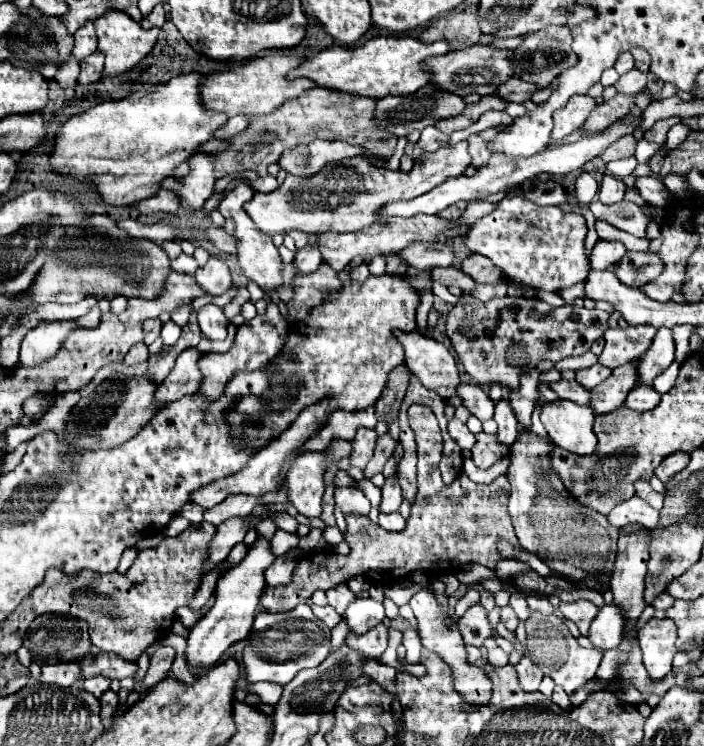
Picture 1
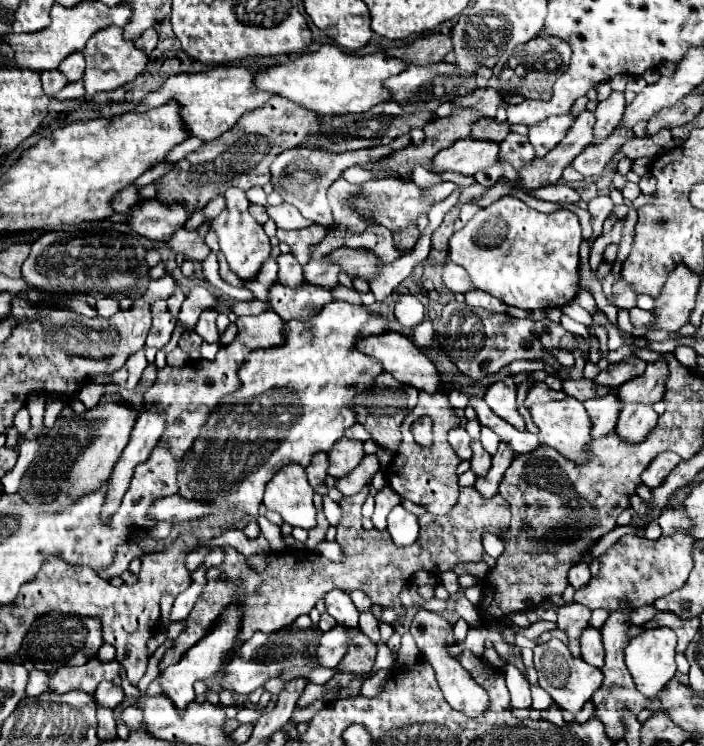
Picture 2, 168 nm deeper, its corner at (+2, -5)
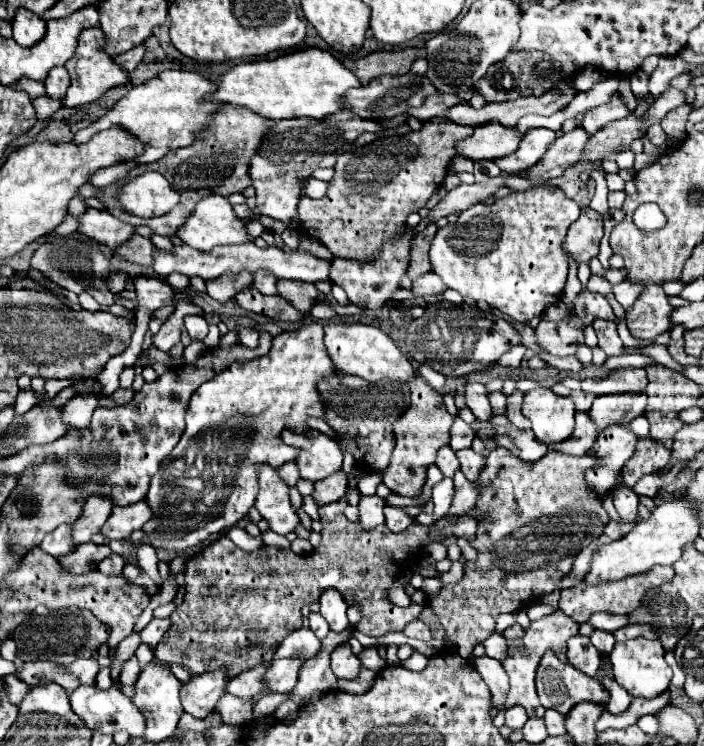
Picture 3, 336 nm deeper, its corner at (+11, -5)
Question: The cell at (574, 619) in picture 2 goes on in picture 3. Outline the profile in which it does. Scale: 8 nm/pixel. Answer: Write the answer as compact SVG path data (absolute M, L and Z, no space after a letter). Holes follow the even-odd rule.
M554 612L550 616L544 616L536 622L532 622L528 628L524 628L524 636L522 638L514 638L514 640L506 640L508 644L508 658L502 660L502 666L508 674L510 680L510 690L504 702L504 710L512 708L512 706L522 706L526 708L528 716L534 718L542 718L544 716L544 708L538 702L538 694L536 694L536 686L534 686L534 678L536 678L536 668L544 656L546 650L552 650L562 662L567 662L567 640L570 636L578 634L578 624L570 618L564 616L564 612Z

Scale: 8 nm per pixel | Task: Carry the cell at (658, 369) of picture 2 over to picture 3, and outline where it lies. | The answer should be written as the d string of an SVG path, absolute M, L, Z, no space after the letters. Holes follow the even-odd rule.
M646 394L642 396L598 396L594 398L588 416L596 424L598 432L612 424L628 424L632 418L644 414Z

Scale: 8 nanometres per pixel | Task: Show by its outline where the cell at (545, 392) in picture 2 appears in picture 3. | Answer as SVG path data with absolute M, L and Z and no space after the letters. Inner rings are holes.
M515 391L512 396L507 397L506 412L512 425L518 428L518 430L531 429L531 422L522 414L522 402L523 394Z

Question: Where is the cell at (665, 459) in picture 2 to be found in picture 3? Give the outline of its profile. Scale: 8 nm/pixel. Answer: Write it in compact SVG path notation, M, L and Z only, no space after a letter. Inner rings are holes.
M652 436L638 438L636 452L622 468L622 482L632 488L644 474L654 474L660 468L664 468L668 460L670 460L670 450L664 444L656 442Z

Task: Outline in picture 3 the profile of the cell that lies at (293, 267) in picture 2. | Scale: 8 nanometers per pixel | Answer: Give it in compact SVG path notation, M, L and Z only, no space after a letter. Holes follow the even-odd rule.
M254 272L252 276L254 276L252 286L260 294L266 294L266 296L274 296L276 294L276 278L274 276L268 276L268 272Z

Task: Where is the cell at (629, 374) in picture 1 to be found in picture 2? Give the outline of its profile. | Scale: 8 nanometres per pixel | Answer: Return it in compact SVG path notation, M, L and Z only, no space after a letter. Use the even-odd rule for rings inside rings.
M615 392L585 400L583 404L585 404L585 410L593 424L593 430L591 430L593 438L601 438L601 436L609 434L615 428L619 412L623 408L623 402L617 398Z

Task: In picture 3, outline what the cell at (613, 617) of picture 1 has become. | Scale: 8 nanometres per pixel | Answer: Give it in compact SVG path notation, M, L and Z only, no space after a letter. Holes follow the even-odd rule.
M580 634L572 636L568 640L568 654L566 656L568 656L568 662L576 670L584 672L586 676L596 676L596 672L600 668L600 662L602 662L600 652L592 646L590 638L580 636Z

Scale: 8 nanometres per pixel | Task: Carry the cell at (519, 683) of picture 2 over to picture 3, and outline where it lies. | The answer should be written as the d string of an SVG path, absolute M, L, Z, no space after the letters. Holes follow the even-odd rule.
M510 708L506 712L506 726L512 728L512 730L522 730L526 720L528 720L528 716L526 716L526 712L522 708Z

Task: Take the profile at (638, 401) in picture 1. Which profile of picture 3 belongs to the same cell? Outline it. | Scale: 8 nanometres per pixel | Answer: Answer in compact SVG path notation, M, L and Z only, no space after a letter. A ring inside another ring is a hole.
M614 424L612 428L606 428L592 446L592 454L598 458L598 464L596 468L590 468L586 472L588 488L596 496L606 496L608 492L612 492L618 484L620 468L634 450L636 436L626 426Z

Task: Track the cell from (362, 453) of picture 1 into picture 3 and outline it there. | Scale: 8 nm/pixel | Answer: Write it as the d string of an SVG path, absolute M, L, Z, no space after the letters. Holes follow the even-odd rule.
M304 434L300 436L298 446L300 454L294 458L294 462L300 470L300 478L318 482L342 468L340 446L326 434Z

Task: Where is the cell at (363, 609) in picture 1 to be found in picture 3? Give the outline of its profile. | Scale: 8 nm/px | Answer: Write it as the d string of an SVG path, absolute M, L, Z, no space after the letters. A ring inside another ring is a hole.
M282 658L282 660L272 660L270 668L262 676L264 690L270 694L286 694L296 686L296 674L302 668L300 658Z

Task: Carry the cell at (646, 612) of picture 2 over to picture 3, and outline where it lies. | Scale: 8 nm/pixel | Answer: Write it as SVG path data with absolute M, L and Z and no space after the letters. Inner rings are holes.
M596 612L588 618L588 624L594 630L604 630L604 632L616 632L618 628L628 624L628 616L616 616L616 614L608 614L608 612Z

